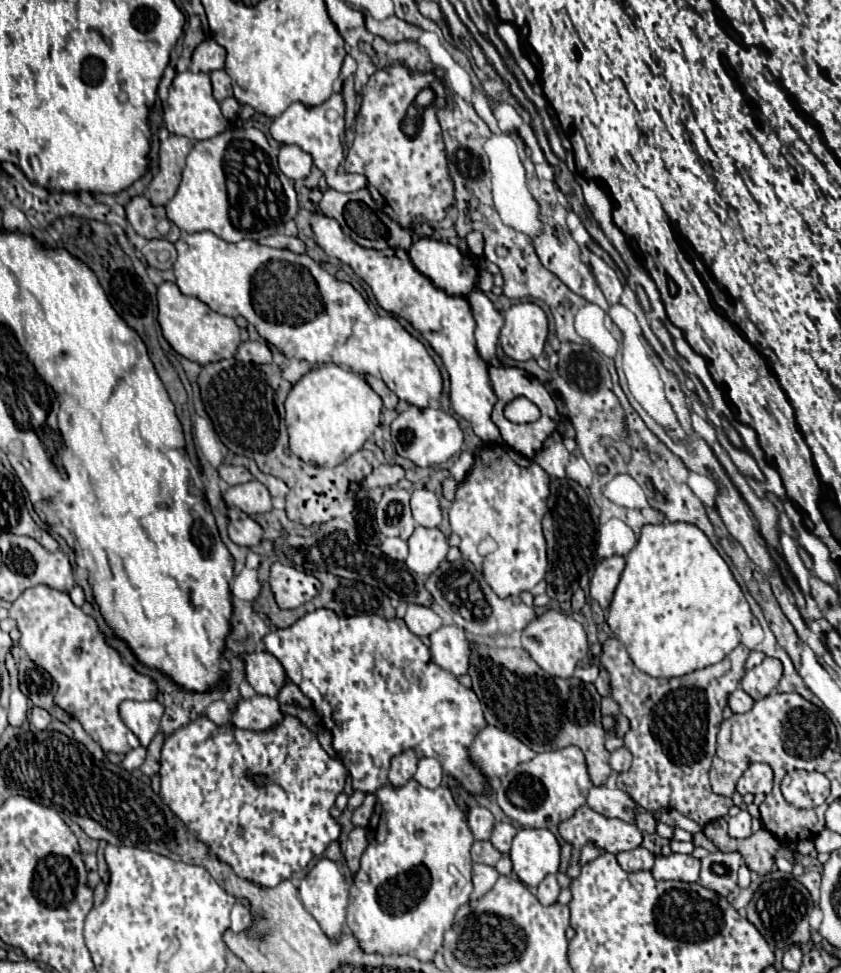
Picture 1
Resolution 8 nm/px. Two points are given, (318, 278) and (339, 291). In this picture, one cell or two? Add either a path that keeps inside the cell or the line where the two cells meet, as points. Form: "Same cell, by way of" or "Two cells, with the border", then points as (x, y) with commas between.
Same cell, by way of (327, 288)

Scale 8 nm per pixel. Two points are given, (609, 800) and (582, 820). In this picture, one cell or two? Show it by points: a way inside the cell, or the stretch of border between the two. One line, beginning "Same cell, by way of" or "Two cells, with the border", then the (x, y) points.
Two cells, with the border (587, 805), (608, 818), (615, 818), (623, 820), (628, 824), (635, 824)

